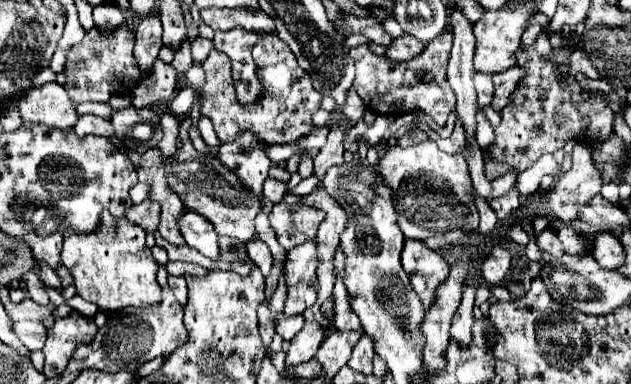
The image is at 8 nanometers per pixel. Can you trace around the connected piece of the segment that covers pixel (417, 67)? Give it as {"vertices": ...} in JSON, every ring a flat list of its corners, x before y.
{"vertices":[[447,27,439,37,429,41,425,49,403,63,389,63,387,57,371,53,365,45,353,47,349,55,355,61,355,81,353,89,363,99,369,111,385,113,385,115,401,115,423,111,433,117,439,127,445,127,447,115,455,109,455,97,447,83,447,63,453,42,453,31]]}

